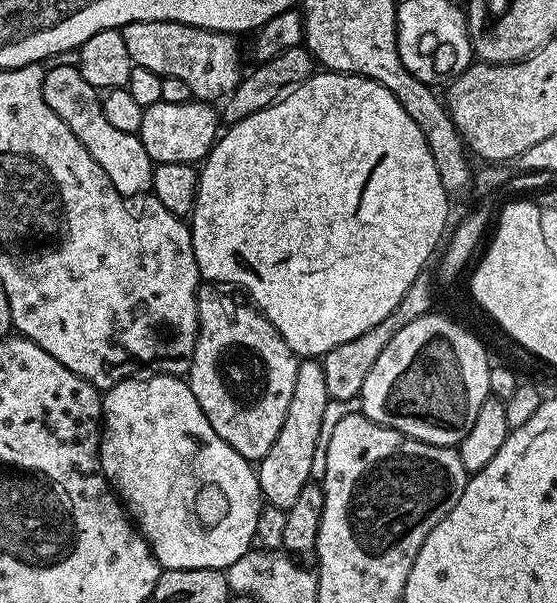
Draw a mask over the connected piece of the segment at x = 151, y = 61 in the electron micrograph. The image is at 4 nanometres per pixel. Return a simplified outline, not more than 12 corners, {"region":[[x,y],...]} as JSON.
{"region":[[171,21],[120,28],[134,65],[194,100],[243,78],[236,34]]}

